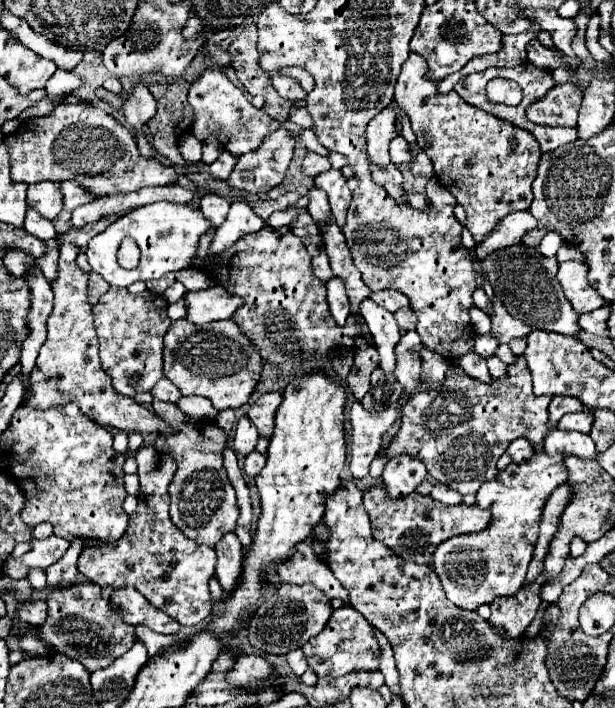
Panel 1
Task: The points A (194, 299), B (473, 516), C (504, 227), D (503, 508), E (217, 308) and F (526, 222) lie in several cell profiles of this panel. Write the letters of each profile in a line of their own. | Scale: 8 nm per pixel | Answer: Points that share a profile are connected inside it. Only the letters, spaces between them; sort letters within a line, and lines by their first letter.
A E
B
C F
D

